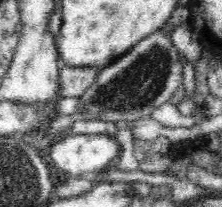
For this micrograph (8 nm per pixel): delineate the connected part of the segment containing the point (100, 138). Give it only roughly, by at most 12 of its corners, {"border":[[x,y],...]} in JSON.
{"border":[[106,134],[56,137],[60,175],[82,176],[118,162],[120,144]]}

